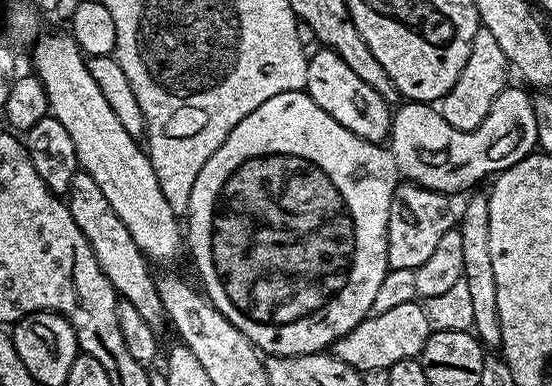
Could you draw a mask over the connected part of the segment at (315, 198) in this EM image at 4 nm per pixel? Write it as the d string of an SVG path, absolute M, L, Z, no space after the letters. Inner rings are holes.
M523 87L505 88L498 98L494 98L494 106L490 106L490 114L486 114L482 126L478 126L469 132L454 130L446 118L431 103L428 102L404 102L395 109L392 121L392 135L388 146L372 144L368 140L358 138L346 130L346 126L338 126L322 106L313 102L308 93L301 90L287 92L286 94L274 94L270 102L262 102L254 114L246 114L234 130L214 150L210 162L202 166L198 179L194 181L194 191L190 193L190 206L186 213L186 248L192 251L192 260L196 263L196 272L200 275L199 283L202 291L210 303L217 308L232 324L257 348L265 357L269 356L301 356L302 354L314 354L331 349L338 338L350 334L358 322L362 322L370 315L374 306L374 294L378 294L378 286L382 286L382 278L388 273L388 259L386 258L386 226L390 214L390 202L394 190L402 183L400 168L404 168L403 179L417 184L423 188L429 188L435 192L453 194L463 188L472 188L479 180L487 181L497 174L505 172L510 166L522 162L522 158L532 155L536 148L536 127L534 126L534 106L532 96L524 93Z

